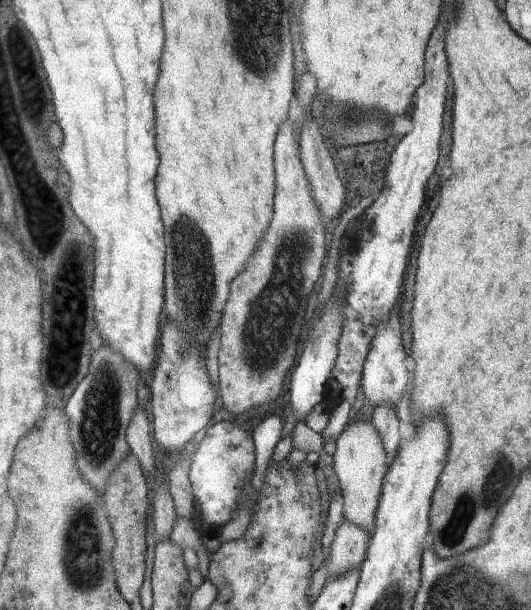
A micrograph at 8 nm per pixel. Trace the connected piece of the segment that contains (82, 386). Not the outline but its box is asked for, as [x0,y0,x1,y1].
[64,344,138,497]

